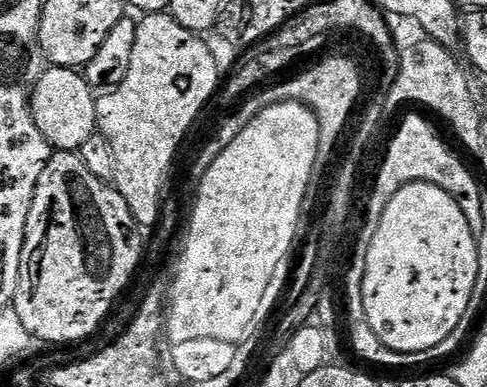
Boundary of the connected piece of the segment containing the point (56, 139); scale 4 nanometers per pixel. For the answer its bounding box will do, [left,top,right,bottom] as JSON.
[31,67,96,151]

